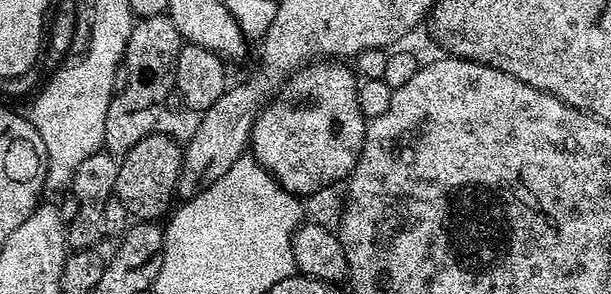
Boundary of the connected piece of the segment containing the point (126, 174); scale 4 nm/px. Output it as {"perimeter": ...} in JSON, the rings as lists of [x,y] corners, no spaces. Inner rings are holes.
{"perimeter":[[[160,132],[147,133],[141,141],[134,143],[134,147],[130,147],[128,153],[123,154],[116,180],[115,196],[128,208],[133,218],[144,223],[160,219],[156,217],[163,218],[173,208],[172,197],[177,196],[176,184],[184,162],[181,142]]]}

